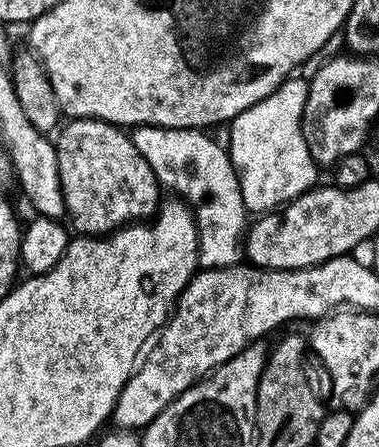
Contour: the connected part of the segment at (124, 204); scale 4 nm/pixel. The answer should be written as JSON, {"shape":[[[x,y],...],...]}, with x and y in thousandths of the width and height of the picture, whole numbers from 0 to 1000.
{"shape":[[[245,262],[179,268],[150,298],[150,365],[172,436],[174,483],[187,485],[182,503],[201,523],[280,526],[330,503],[385,497],[409,483],[409,470],[425,456],[425,416],[404,391],[404,374],[383,365],[372,338],[361,338],[343,304],[317,282],[253,271]]]}

